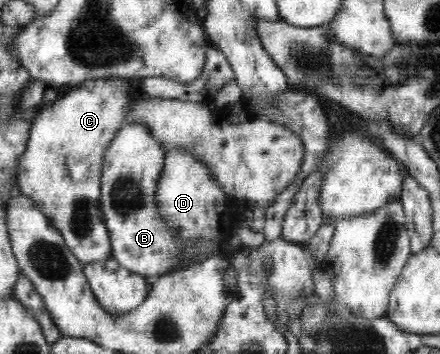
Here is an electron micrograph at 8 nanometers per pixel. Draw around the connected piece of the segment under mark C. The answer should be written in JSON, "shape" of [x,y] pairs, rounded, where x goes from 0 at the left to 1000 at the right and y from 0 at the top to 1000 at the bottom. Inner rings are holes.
{"shape":[[[225,218],[189,229],[148,268],[134,268],[130,282],[109,299],[109,311],[84,319],[73,336],[55,432],[43,444],[39,523],[45,551],[73,559],[73,568],[91,582],[95,602],[114,619],[123,644],[136,650],[150,695],[191,754],[257,726],[255,686],[227,573],[227,497],[243,415],[264,373],[284,350],[282,336],[300,308],[302,282],[309,282],[309,274],[300,263],[291,220]],[[177,455],[200,460],[200,492],[193,503],[168,514],[159,503],[155,460]]]}

